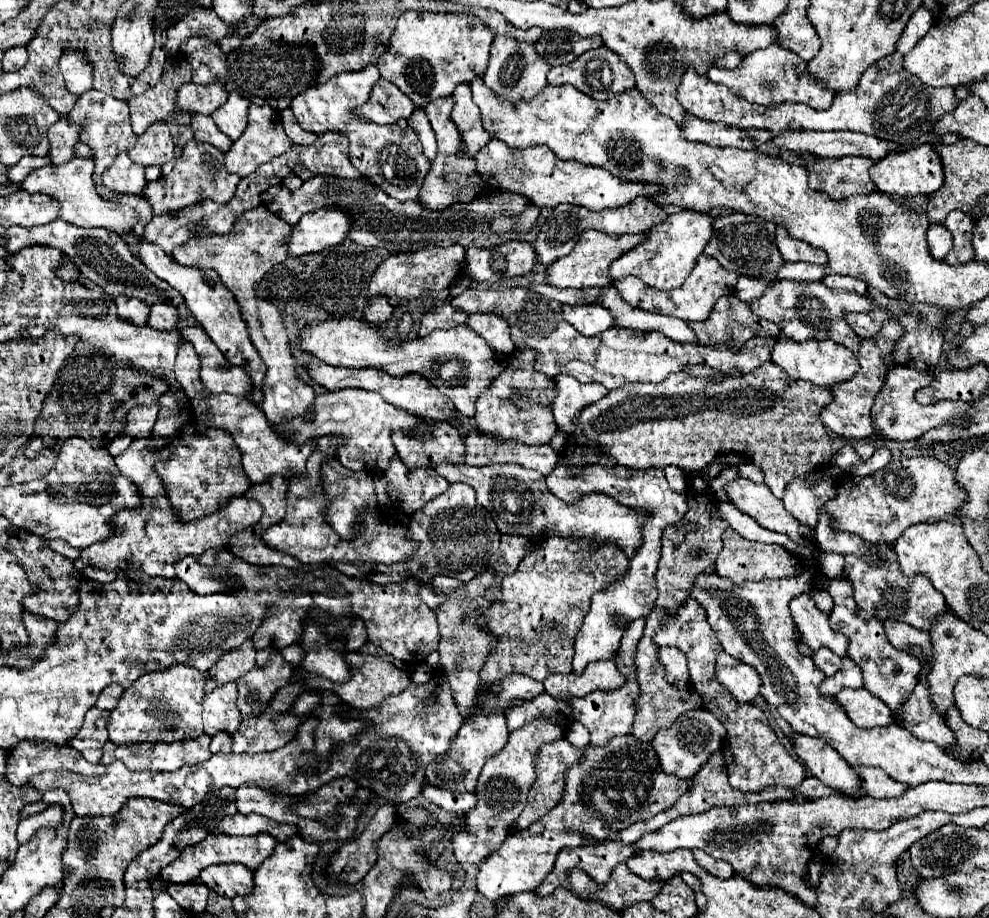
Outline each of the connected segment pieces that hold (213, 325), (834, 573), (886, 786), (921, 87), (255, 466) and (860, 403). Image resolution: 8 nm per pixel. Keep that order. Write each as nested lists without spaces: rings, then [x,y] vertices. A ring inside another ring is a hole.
[[[138,243],[140,259],[142,263],[162,281],[166,281],[170,287],[180,291],[180,295],[186,301],[186,307],[196,317],[196,321],[204,327],[204,331],[210,335],[210,339],[218,345],[218,349],[226,355],[230,363],[236,363],[248,371],[254,383],[254,403],[262,403],[262,381],[264,381],[264,363],[260,355],[254,351],[252,341],[248,339],[246,323],[240,315],[240,307],[234,301],[232,293],[224,287],[222,279],[212,269],[198,269],[198,267],[186,267],[176,263],[170,255],[160,251],[160,247],[152,247],[150,243]]]
[[[820,553],[820,567],[822,567],[822,573],[828,575],[828,579],[836,579],[836,577],[842,573],[844,557],[842,557],[842,555]]]
[[[852,767],[860,775],[864,789],[872,797],[896,797],[908,789],[906,783],[896,783],[880,767]]]
[[[896,51],[880,61],[876,61],[858,81],[858,85],[852,91],[838,91],[834,95],[834,101],[828,109],[824,111],[816,111],[812,107],[800,105],[800,103],[780,103],[776,107],[762,107],[762,105],[752,105],[746,99],[740,99],[736,95],[732,95],[728,91],[728,87],[724,85],[716,85],[712,83],[706,75],[698,75],[694,67],[688,67],[688,71],[684,73],[680,87],[678,87],[678,101],[684,105],[686,111],[690,111],[692,115],[696,115],[698,119],[704,121],[712,121],[712,123],[726,123],[732,127],[740,127],[740,129],[768,129],[774,135],[784,133],[784,131],[856,131],[856,133],[866,133],[866,135],[874,135],[878,139],[884,141],[894,141],[898,145],[910,145],[914,141],[918,141],[924,133],[932,131],[936,121],[944,115],[954,111],[956,97],[954,97],[954,89],[952,87],[928,87],[920,81],[916,81],[916,77],[908,71],[904,71],[902,67],[902,55]]]
[[[186,343],[184,347],[180,347],[178,357],[176,357],[176,379],[180,379],[190,405],[192,405],[192,413],[196,423],[204,425],[204,427],[224,427],[230,431],[230,435],[234,437],[238,451],[242,455],[242,465],[246,475],[250,477],[250,481],[256,483],[264,483],[264,479],[268,479],[270,475],[302,475],[304,473],[304,457],[308,457],[310,451],[314,451],[314,443],[286,443],[284,439],[280,439],[274,429],[270,427],[268,419],[264,417],[264,411],[260,411],[258,405],[254,405],[248,399],[240,399],[240,397],[232,397],[232,395],[212,395],[208,393],[208,389],[202,385],[200,381],[200,357],[196,355],[194,347],[190,343]]]
[[[886,321],[882,331],[876,335],[876,341],[868,341],[862,339],[860,343],[860,351],[856,353],[858,361],[860,361],[860,371],[854,375],[854,379],[840,383],[840,385],[832,385],[832,393],[834,393],[834,403],[830,403],[824,409],[824,425],[834,431],[840,437],[846,439],[864,439],[872,435],[872,419],[870,419],[870,407],[874,403],[876,393],[882,389],[884,385],[884,355],[890,355],[894,349],[896,339],[900,339],[900,335],[904,333],[902,325],[898,321]]]

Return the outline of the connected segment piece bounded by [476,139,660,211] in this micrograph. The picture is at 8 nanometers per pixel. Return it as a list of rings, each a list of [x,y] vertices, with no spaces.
[[[492,139],[476,153],[476,163],[482,179],[490,187],[524,195],[536,207],[556,207],[562,203],[570,203],[592,211],[602,211],[608,207],[622,207],[638,195],[656,195],[660,191],[660,187],[650,189],[644,183],[620,183],[620,179],[608,175],[608,171],[604,171],[602,167],[562,161],[544,145],[512,149],[506,143],[500,143],[500,139]]]

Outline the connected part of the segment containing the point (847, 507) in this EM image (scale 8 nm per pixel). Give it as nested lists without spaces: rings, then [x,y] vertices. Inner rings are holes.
[[[900,457],[872,475],[842,481],[836,497],[826,503],[826,511],[838,531],[858,535],[870,543],[892,543],[910,525],[950,517],[966,501],[968,493],[958,485],[954,467],[934,457]]]

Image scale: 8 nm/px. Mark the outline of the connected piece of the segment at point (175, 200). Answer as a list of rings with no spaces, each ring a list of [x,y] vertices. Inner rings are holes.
[[[190,141],[182,149],[182,157],[178,159],[172,173],[168,177],[160,177],[158,181],[146,183],[142,197],[150,203],[154,215],[158,217],[158,215],[168,215],[170,211],[178,211],[182,207],[200,203],[204,199],[212,199],[216,203],[228,203],[236,193],[238,181],[240,181],[238,175],[228,173],[222,151],[216,151],[216,147],[212,147],[210,143]]]

